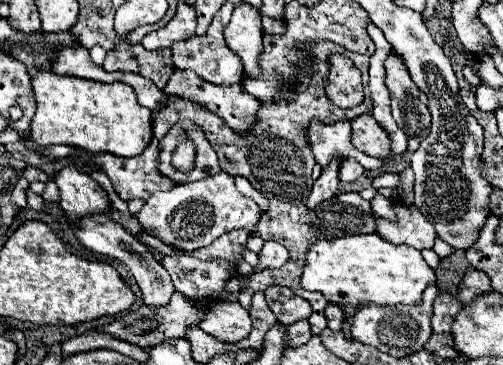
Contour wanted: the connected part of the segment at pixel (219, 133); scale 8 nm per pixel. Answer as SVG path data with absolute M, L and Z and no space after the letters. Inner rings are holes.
M317 42L315 46L307 46L307 50L317 58L315 60L315 74L313 76L297 76L299 84L297 84L297 94L291 100L279 100L273 106L261 106L259 110L259 120L257 126L253 130L253 134L249 136L235 136L229 128L225 128L221 118L213 118L213 114L205 108L201 108L199 104L193 104L185 98L179 96L169 96L167 106L155 116L153 114L153 134L157 138L163 138L167 134L167 130L177 124L179 120L189 120L197 126L201 126L207 134L209 144L213 146L213 150L219 156L221 162L221 170L231 174L231 176L245 176L249 178L249 182L271 202L271 210L267 210L261 216L261 224L257 226L257 232L263 240L277 240L279 244L283 244L289 250L289 262L277 270L261 270L257 276L249 276L249 278L231 278L229 282L225 282L225 292L229 292L231 296L239 296L241 290L251 288L251 290L265 290L267 286L279 284L279 286L287 286L291 288L297 296L309 300L313 314L309 318L309 324L313 328L313 334L319 334L325 326L325 306L327 300L321 292L307 292L303 290L303 286L299 284L305 260L307 260L307 250L309 246L313 246L313 242L325 238L325 240L333 240L333 238L341 238L347 234L373 234L377 230L377 218L371 210L371 204L367 200L363 200L357 192L347 192L347 194L337 194L331 200L321 202L315 210L309 212L307 208L307 196L309 190L313 186L311 180L311 168L315 166L313 154L309 152L309 144L305 140L305 128L309 126L309 122L313 118L321 118L321 122L333 122L333 120L341 120L341 118L357 118L365 112L371 112L373 108L373 100L369 98L369 88L367 88L367 70L369 70L369 56L358 53L351 53L343 50L341 46L333 44L333 42ZM329 52L329 54L340 53L350 58L353 63L361 70L363 74L363 96L365 100L355 106L355 108L337 108L325 94L325 80L329 74L331 64L321 62L321 56Z

